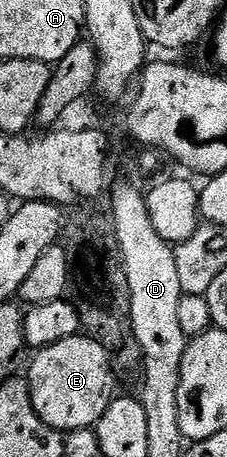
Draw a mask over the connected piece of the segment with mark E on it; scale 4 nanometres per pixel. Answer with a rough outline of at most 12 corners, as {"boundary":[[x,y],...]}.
{"boundary":[[83,333],[38,348],[25,378],[55,431],[94,428],[113,355]]}

